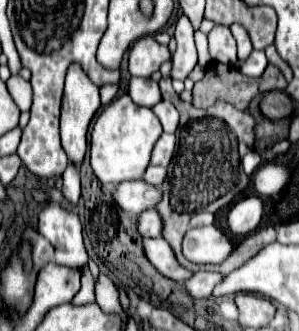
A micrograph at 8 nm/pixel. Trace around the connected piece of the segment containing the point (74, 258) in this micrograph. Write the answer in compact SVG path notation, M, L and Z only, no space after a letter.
M49 201L39 213L39 231L53 243L57 265L79 269L87 263L81 221L75 211L67 211L57 201Z

